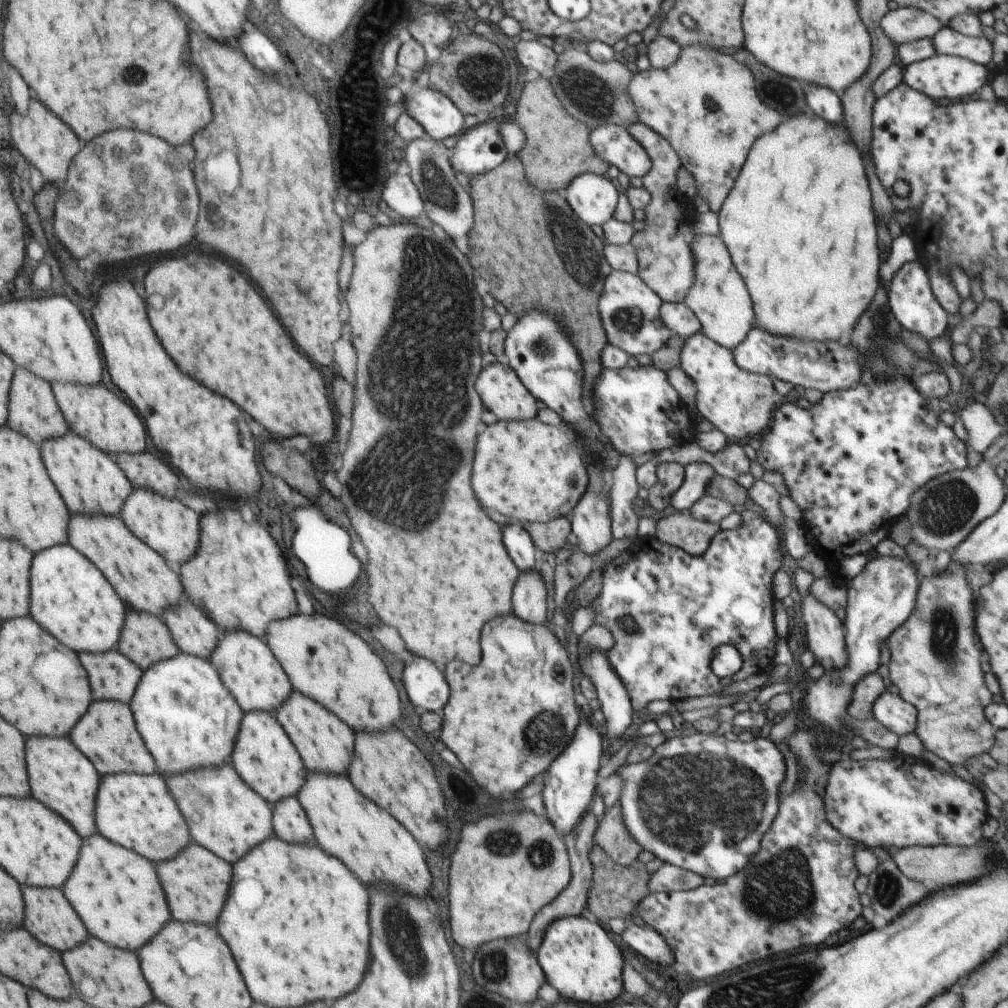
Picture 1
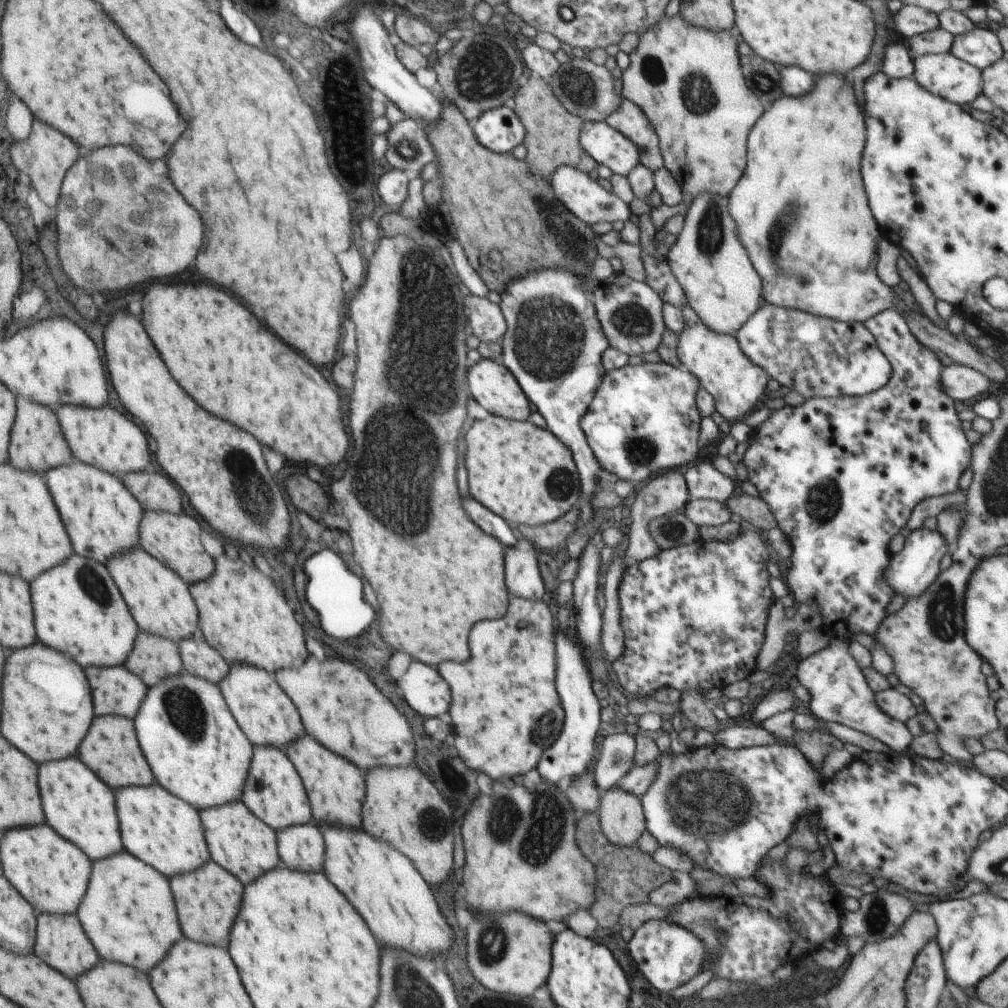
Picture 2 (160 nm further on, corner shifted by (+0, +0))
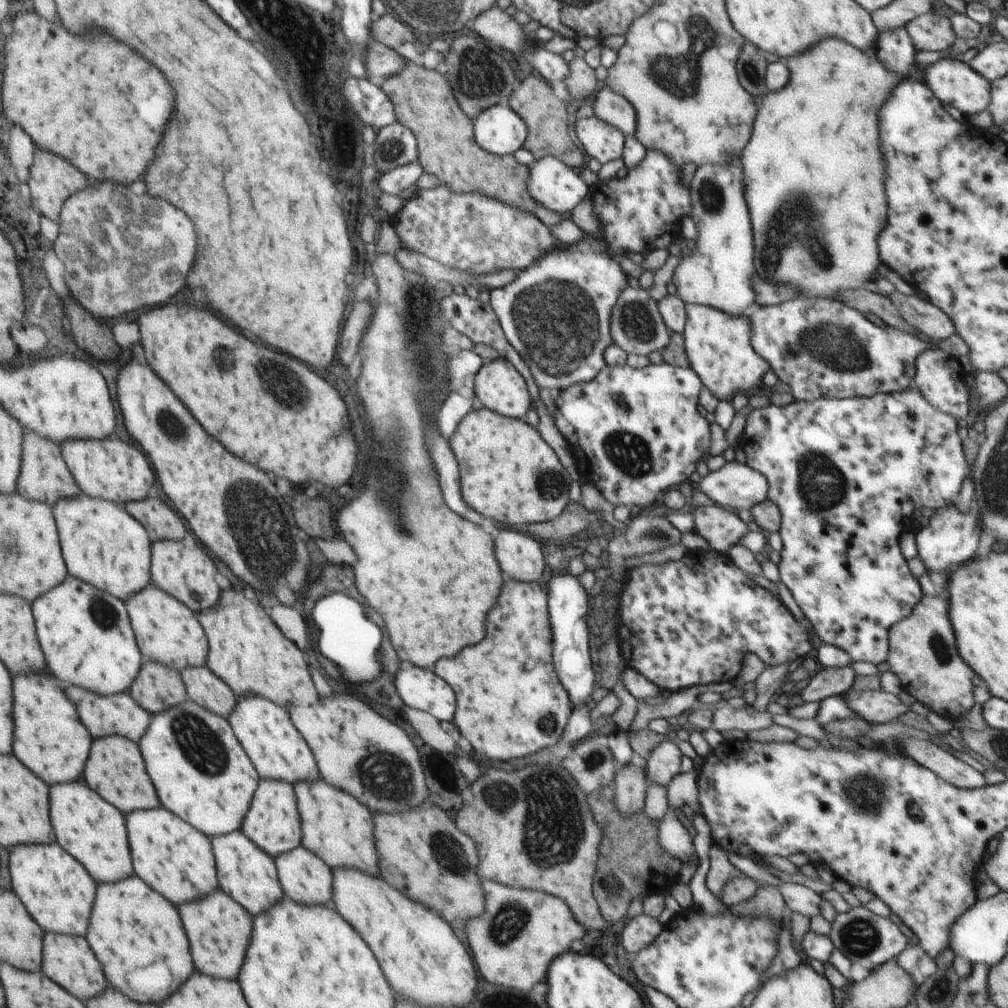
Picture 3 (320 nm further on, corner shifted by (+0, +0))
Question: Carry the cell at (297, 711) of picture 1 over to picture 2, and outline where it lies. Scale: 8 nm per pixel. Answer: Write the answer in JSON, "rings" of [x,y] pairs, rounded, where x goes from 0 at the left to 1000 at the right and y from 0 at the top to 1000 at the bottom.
{"rings":[[[304,726],[299,733],[287,739],[284,749],[302,777],[312,819],[324,818],[353,824],[360,821],[358,806],[362,793],[363,770],[353,759],[322,743]]]}

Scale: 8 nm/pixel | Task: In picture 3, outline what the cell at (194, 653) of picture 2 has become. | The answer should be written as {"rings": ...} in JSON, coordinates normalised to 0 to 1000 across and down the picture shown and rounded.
{"rings":[[[204,661],[187,662],[179,668],[186,690],[191,697],[226,714],[236,692],[221,675]]]}

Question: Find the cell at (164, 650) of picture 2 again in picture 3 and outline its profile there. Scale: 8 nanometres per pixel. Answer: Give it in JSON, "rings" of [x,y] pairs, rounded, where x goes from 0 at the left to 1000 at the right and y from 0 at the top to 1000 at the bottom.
{"rings":[[[145,655],[127,688],[150,710],[161,708],[187,692],[179,667]]]}

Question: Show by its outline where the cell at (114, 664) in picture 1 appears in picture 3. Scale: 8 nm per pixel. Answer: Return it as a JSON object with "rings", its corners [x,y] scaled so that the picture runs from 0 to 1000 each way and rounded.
{"rings":[[[67,681],[69,687],[66,690],[71,694],[78,713],[87,722],[87,726],[93,732],[103,732],[103,730],[118,730],[126,732],[136,739],[146,728],[147,721],[150,718],[150,708],[139,700],[128,688],[119,689],[96,689],[79,682]]]}

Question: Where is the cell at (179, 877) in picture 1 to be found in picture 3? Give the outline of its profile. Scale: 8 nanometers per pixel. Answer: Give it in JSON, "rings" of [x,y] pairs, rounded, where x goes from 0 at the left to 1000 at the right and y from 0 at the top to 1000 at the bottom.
{"rings":[[[216,881],[205,890],[179,901],[194,962],[221,972],[234,972],[250,929],[250,908],[229,889]]]}

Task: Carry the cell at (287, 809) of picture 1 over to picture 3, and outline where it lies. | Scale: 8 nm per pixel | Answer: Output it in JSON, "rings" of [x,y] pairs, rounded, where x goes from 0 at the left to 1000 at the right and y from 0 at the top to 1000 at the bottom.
{"rings":[[[296,839],[273,853],[279,880],[288,893],[304,899],[327,899],[329,865],[310,845]]]}

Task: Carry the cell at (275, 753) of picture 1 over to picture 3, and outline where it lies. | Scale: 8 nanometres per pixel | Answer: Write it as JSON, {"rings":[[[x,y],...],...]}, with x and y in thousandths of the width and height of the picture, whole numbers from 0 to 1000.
{"rings":[[[257,775],[247,805],[239,819],[239,824],[243,826],[244,831],[274,853],[278,848],[298,839],[301,828],[299,820],[292,780],[284,775]]]}

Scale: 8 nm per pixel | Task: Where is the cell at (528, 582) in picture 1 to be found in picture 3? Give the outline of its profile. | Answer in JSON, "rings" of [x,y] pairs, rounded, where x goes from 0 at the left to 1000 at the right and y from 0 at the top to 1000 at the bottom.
{"rings":[[[510,525],[496,526],[492,532],[492,554],[506,573],[534,577],[541,566],[539,547],[533,535]]]}

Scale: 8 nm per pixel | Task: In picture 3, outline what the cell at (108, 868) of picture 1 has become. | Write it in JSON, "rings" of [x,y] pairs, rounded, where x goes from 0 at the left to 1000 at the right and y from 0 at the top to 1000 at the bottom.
{"rings":[[[135,869],[123,873],[123,877],[97,879],[84,932],[97,949],[107,976],[139,996],[165,992],[192,964],[177,903]]]}

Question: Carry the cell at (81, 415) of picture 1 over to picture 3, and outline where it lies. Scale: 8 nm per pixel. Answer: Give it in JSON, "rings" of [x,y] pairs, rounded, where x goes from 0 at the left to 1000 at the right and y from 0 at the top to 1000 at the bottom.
{"rings":[[[117,433],[105,438],[64,438],[60,443],[66,463],[83,491],[123,502],[147,495],[147,488],[155,478],[153,468],[141,448]]]}

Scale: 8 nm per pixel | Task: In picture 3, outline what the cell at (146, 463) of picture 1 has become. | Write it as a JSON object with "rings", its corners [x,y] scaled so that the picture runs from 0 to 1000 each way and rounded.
{"rings":[[[157,494],[135,497],[123,503],[146,525],[151,538],[163,537],[164,535],[167,537],[181,537],[187,534],[185,522],[183,522],[183,518],[181,518],[181,514],[177,508],[175,508],[171,502],[163,500],[163,498]]]}

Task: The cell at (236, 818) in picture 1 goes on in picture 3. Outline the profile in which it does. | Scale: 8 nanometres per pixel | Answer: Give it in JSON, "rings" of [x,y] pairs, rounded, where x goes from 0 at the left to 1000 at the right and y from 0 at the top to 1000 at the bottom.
{"rings":[[[232,824],[209,833],[215,861],[217,881],[237,895],[250,909],[266,905],[282,891],[273,853],[260,845],[243,826]]]}

